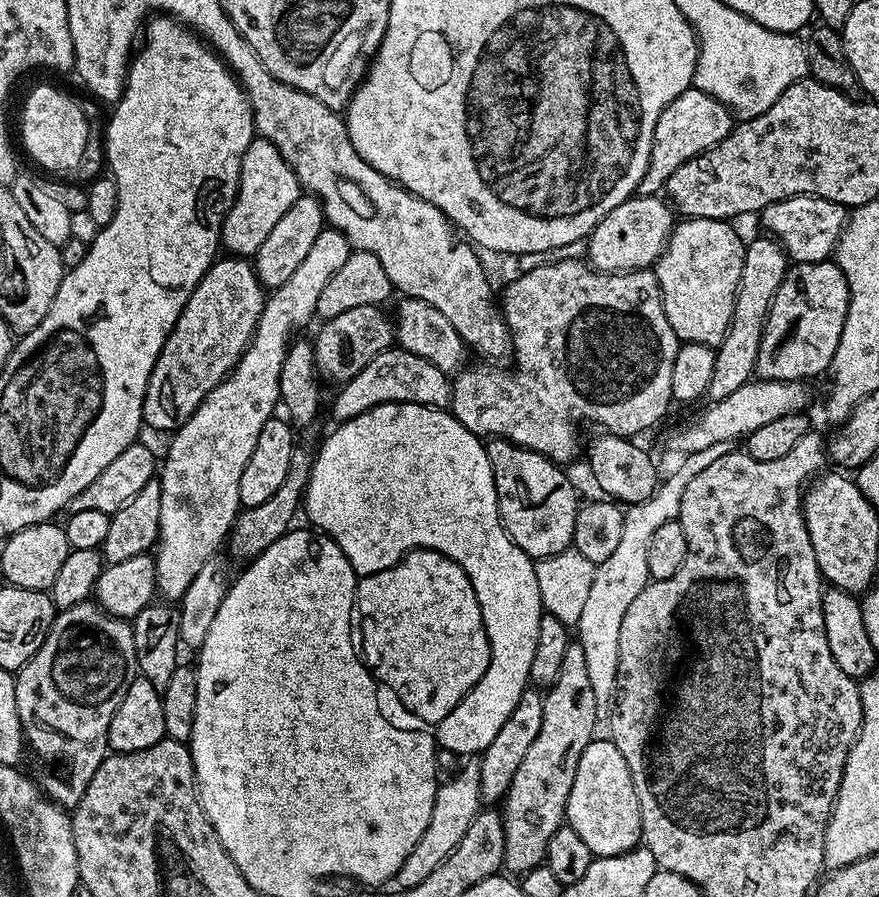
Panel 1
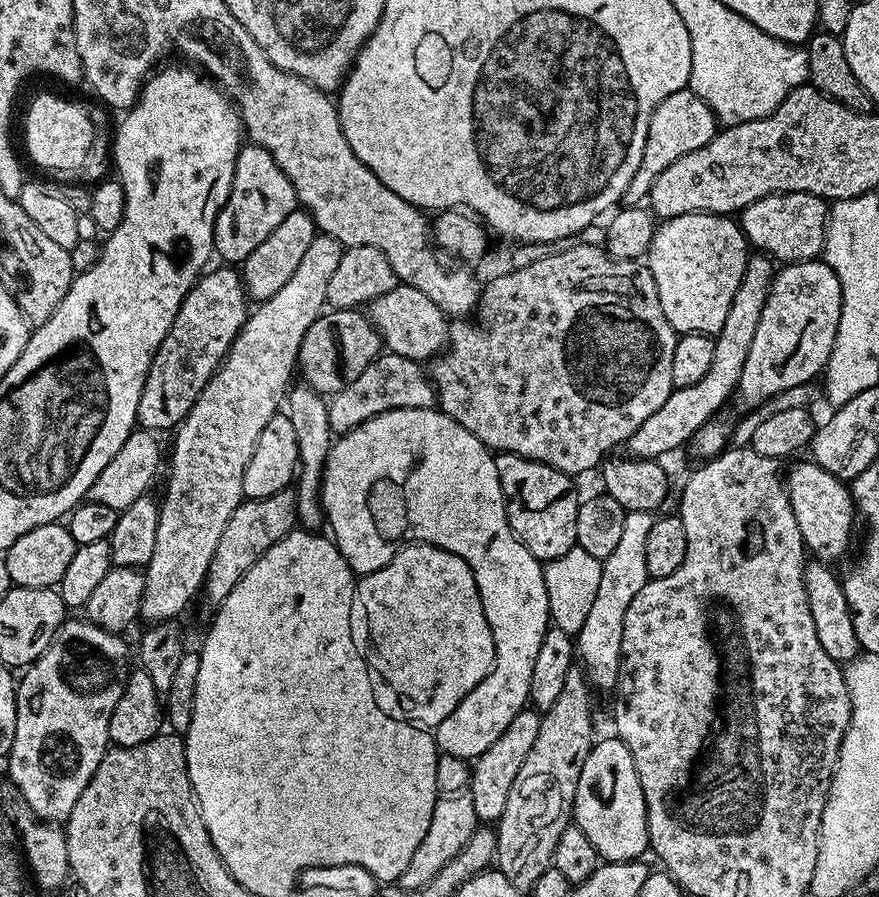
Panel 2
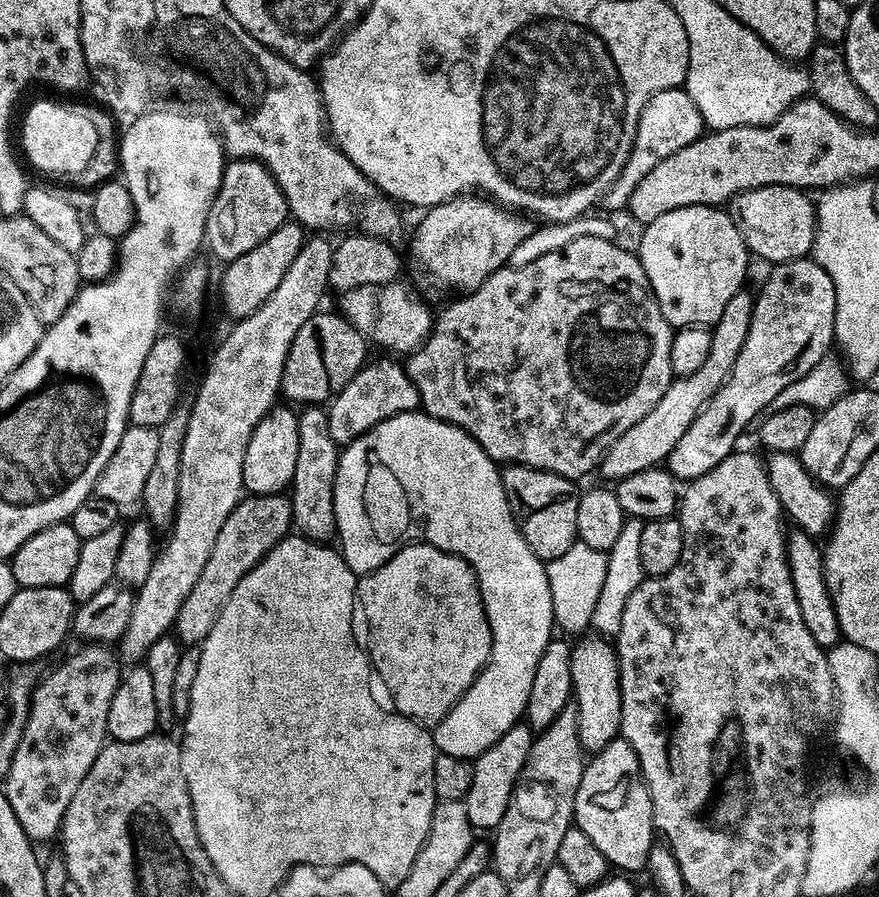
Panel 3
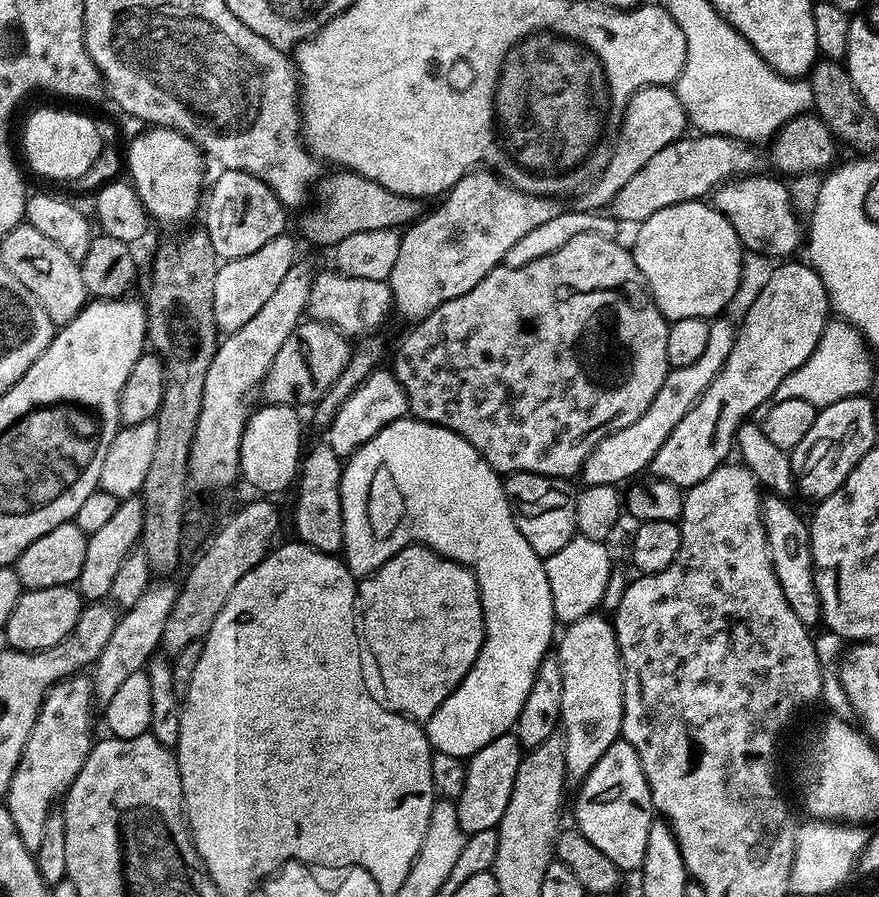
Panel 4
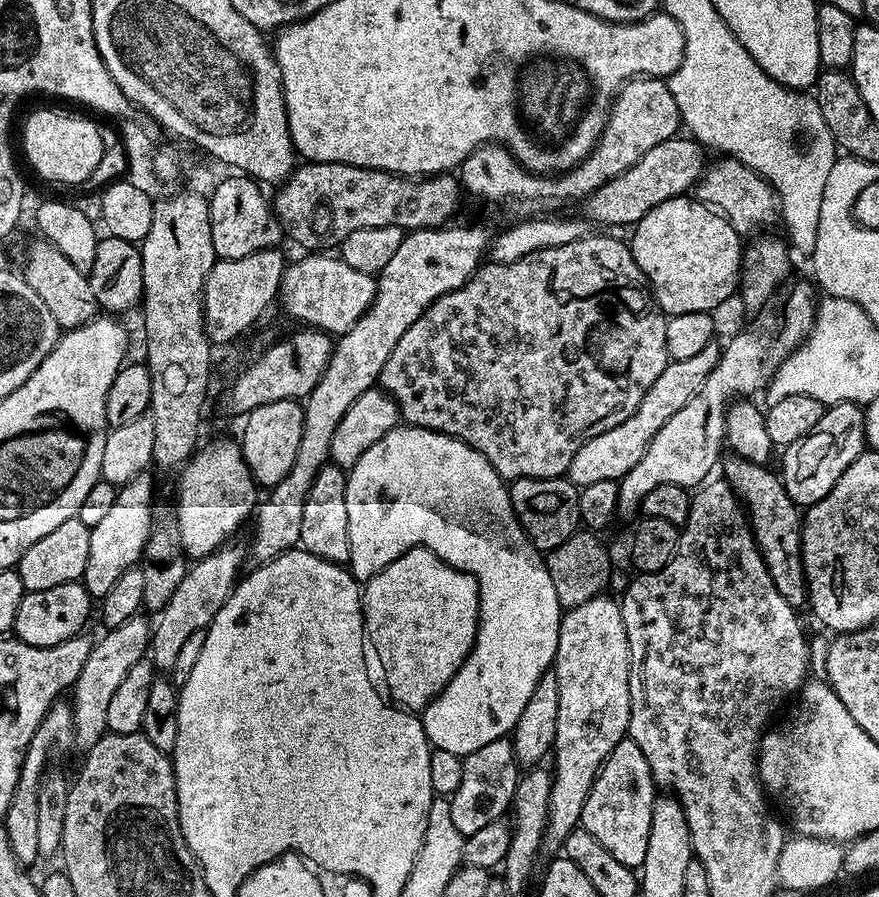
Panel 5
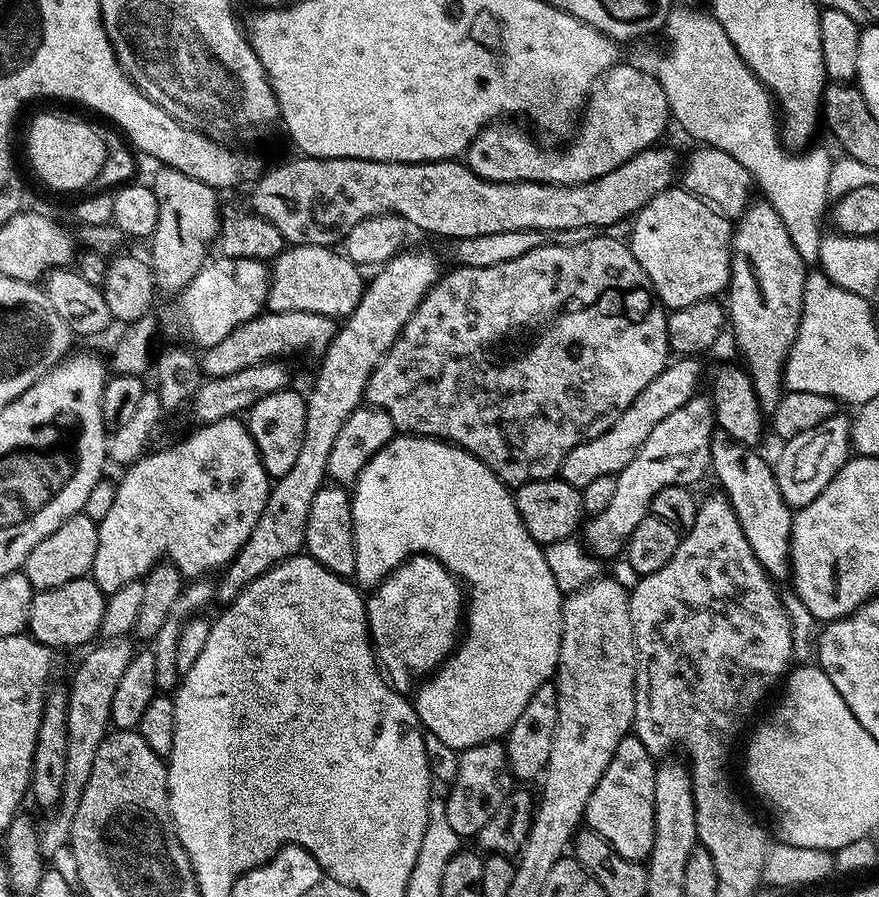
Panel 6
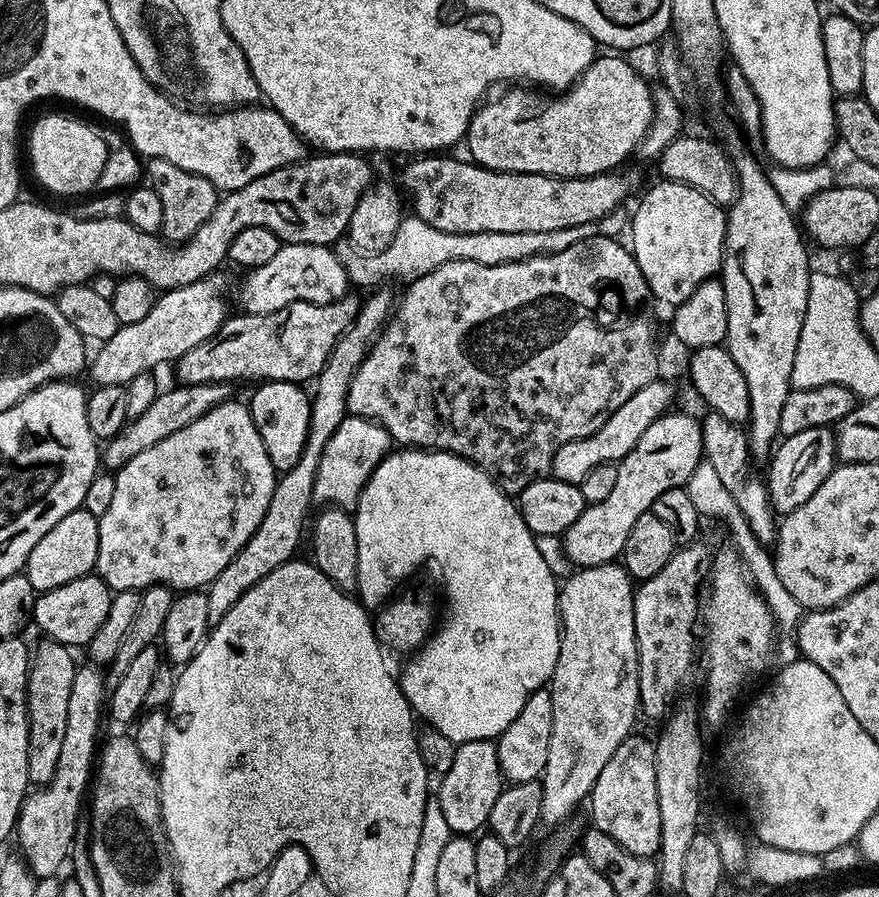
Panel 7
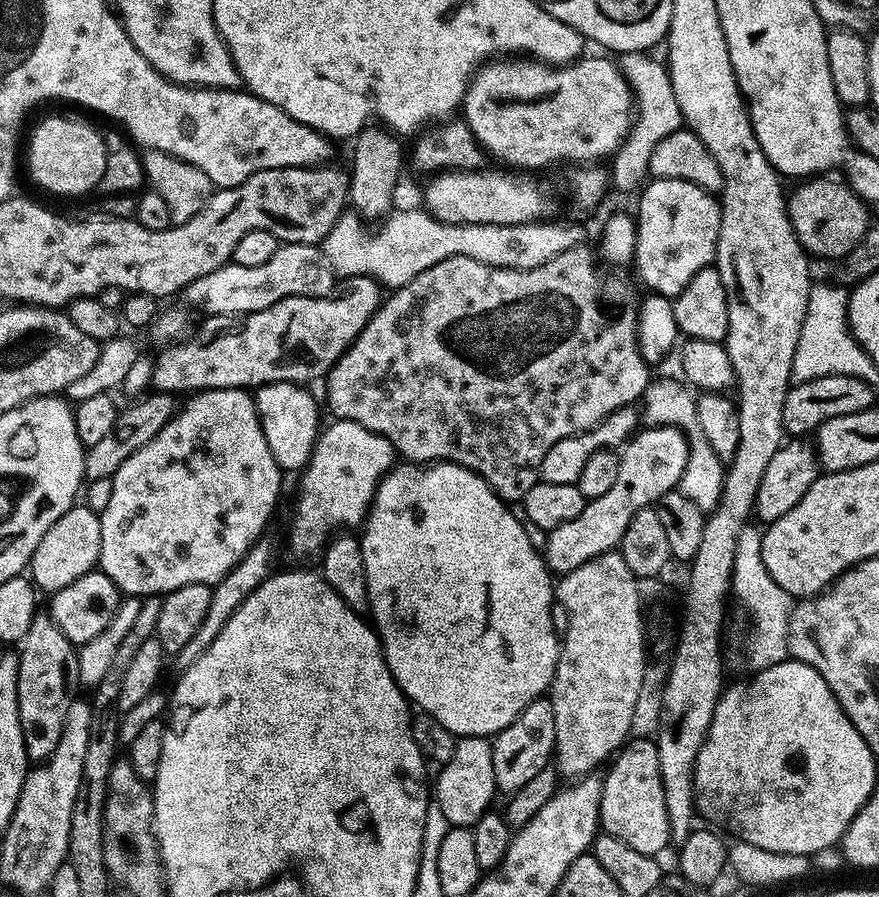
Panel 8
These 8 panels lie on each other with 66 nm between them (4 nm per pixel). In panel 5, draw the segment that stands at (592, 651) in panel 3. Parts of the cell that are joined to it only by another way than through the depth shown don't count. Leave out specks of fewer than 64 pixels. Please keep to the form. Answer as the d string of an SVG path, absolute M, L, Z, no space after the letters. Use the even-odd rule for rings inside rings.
M599 594L591 597L581 605L575 605L567 609L560 618L560 633L558 634L558 650L554 661L554 675L558 682L558 730L556 731L556 742L554 745L554 760L556 756L556 768L551 769L552 785L550 786L550 806L548 807L548 825L544 831L543 851L548 854L556 854L563 849L566 838L578 827L582 806L586 806L586 798L590 794L590 786L596 781L600 773L600 767L606 762L610 750L618 746L618 742L625 739L628 734L628 723L630 722L630 650L626 642L626 626L622 626L622 614L620 605L615 599L611 600L607 594Z

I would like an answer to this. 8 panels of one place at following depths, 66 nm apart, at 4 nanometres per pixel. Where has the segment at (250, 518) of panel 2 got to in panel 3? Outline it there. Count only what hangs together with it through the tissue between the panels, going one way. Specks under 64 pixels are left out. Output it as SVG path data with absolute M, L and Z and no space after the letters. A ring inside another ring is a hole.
M284 492L261 496L248 494L239 500L234 510L230 510L226 522L222 522L222 530L218 530L218 538L210 549L210 559L198 582L194 582L186 602L182 602L182 610L178 610L174 635L181 645L199 646L204 643L210 630L214 630L214 622L218 622L226 602L230 602L230 594L234 594L238 582L242 582L242 578L246 578L246 574L264 560L264 555L275 544L289 535L292 527L292 501Z

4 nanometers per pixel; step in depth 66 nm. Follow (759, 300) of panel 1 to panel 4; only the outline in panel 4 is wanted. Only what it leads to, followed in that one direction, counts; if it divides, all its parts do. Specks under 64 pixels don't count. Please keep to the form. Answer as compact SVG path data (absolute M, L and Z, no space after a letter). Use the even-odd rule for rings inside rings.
M716 318L711 321L710 338L706 341L706 350L691 366L682 366L669 371L667 378L662 382L662 390L654 394L654 402L646 406L646 414L642 414L642 418L602 438L602 442L598 442L594 450L590 450L582 469L585 485L610 486L615 484L620 486L625 482L635 481L641 475L639 472L643 468L644 471L651 469L654 454L658 454L662 442L670 438L670 430L674 430L674 426L678 426L678 422L686 418L686 414L695 406L698 398L702 398L710 382L718 378L722 366L726 366L726 358L730 358L730 349L734 346L737 325L724 319Z

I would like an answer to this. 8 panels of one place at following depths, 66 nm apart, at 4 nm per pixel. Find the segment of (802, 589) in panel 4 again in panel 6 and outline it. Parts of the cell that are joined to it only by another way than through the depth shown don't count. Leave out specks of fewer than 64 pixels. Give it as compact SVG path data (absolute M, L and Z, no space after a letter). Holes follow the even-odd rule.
M713 431L710 472L713 477L716 475L716 480L720 483L719 491L730 502L738 518L738 526L742 526L742 534L746 534L746 542L750 542L750 550L754 550L754 558L768 579L773 582L787 581L792 575L790 538L794 509L788 505L786 498L782 498L782 490L778 490L773 465L769 461L767 464L756 454L756 448L747 448L734 442L730 434Z

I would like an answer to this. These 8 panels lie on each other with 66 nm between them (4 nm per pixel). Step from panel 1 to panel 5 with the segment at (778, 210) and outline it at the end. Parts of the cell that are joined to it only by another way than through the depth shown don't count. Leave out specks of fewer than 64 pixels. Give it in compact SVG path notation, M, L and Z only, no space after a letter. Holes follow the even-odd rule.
M716 158L707 165L695 186L694 196L700 203L716 209L721 216L734 226L741 238L752 238L763 233L778 220L778 203L776 192L771 185L759 176L750 166L731 158Z

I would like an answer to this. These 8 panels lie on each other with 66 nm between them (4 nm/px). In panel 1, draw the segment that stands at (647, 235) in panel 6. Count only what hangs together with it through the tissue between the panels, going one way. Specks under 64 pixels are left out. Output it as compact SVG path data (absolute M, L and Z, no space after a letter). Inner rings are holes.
M714 218L681 219L668 235L664 252L656 259L654 271L666 319L683 343L717 349L728 332L746 247L732 226L727 220Z

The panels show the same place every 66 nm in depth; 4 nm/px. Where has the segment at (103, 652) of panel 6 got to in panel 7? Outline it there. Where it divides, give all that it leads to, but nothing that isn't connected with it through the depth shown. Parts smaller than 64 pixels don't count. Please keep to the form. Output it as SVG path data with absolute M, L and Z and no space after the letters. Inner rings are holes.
M84 662L79 665L74 674L74 684L71 687L70 699L67 703L67 725L66 725L66 735L63 738L62 751L59 752L57 772L54 774L51 781L48 784L37 787L35 790L29 791L28 795L24 797L24 804L20 807L20 817L16 819L16 830L14 833L14 844L16 844L20 849L18 849L19 855L23 860L28 863L28 869L32 872L32 875L39 878L41 876L56 876L59 873L59 868L65 867L66 861L70 856L70 849L77 839L78 833L76 833L76 819L80 816L80 807L85 807L86 804L86 793L90 788L90 781L94 775L94 763L98 758L98 741L101 739L100 736L100 715L105 715L106 712L106 672L103 667L97 666L91 662Z

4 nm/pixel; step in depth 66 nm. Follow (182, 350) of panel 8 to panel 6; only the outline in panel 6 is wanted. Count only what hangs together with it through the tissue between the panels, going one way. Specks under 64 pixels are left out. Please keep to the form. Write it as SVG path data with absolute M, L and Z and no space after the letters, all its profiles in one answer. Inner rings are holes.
M302 310L293 312L269 312L255 316L250 322L240 324L218 346L203 349L199 357L200 366L205 377L238 374L238 370L246 370L246 366L262 364L267 360L279 360L296 356L299 352L316 352L323 354L334 338L337 321L330 316L310 314Z

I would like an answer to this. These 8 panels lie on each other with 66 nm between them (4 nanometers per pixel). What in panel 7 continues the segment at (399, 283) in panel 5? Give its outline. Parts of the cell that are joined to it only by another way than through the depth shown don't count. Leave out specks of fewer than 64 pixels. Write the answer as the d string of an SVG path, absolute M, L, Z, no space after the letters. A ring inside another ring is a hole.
M376 290L369 300L365 299L360 306L360 312L354 318L352 325L338 338L326 366L320 371L319 376L314 381L316 393L311 393L312 409L310 410L310 430L306 434L306 446L302 446L302 458L298 458L298 466L290 466L290 470L279 473L276 485L274 486L274 495L270 498L270 506L266 506L266 515L262 522L258 522L258 530L250 534L250 542L234 554L230 566L224 567L214 578L206 585L210 613L210 625L215 626L230 614L234 602L246 594L266 574L274 574L278 566L285 564L287 560L293 559L300 548L300 539L305 539L306 525L310 520L308 510L314 506L312 495L314 494L314 478L318 474L318 462L322 458L322 450L326 450L326 442L338 430L338 426L344 421L348 412L348 391L350 390L350 381L358 370L358 366L368 356L368 351L372 348L374 341L379 338L384 330L384 325L388 323L389 316L394 311L394 296L388 292Z

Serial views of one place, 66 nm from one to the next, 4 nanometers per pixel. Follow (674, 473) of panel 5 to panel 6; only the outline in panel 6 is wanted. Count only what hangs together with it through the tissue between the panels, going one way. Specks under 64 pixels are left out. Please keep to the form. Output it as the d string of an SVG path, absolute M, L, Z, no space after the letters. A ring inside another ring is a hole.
M707 395L692 396L690 402L686 402L686 406L678 406L678 410L674 410L674 414L662 418L662 422L658 422L658 426L654 426L654 430L650 430L650 438L646 438L646 442L642 442L638 454L634 454L634 458L630 458L630 466L626 466L621 472L616 473L614 494L610 497L606 510L587 517L582 528L584 548L604 562L611 556L618 555L619 552L621 555L627 549L630 534L634 534L638 522L642 522L642 518L650 515L654 494L658 494L658 490L666 490L666 486L693 486L692 484L698 483L704 475L707 477L710 472L710 442L713 431L712 402Z

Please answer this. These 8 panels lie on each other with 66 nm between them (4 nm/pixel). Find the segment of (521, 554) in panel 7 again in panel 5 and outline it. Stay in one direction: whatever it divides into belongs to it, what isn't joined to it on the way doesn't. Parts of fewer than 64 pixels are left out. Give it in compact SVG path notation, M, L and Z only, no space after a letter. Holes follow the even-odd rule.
M411 426L391 428L385 436L378 438L378 442L374 442L374 446L370 446L370 450L366 450L366 454L362 454L362 458L358 458L354 467L347 469L346 475L348 477L346 514L350 518L350 558L347 567L357 582L369 580L374 574L383 570L387 564L394 562L394 558L398 558L406 550L429 548L450 566L463 572L471 572L476 577L477 586L480 587L480 621L476 627L476 641L472 652L462 662L462 666L454 674L454 678L450 678L446 687L422 709L424 733L429 745L433 749L441 748L442 751L449 752L452 756L463 758L469 756L474 750L480 749L481 746L486 746L486 742L505 739L518 722L518 717L522 714L526 702L530 702L530 694L534 694L534 686L538 686L538 682L542 677L549 675L550 669L553 667L558 650L558 634L560 633L562 615L562 607L558 594L554 590L554 582L551 581L551 575L548 573L545 557L537 552L536 547L528 540L528 535L522 530L512 509L505 481L500 479L500 475L490 466L490 462L486 462L486 458L482 458L482 454L478 454L478 450L466 446L460 440L454 439L453 436Z

